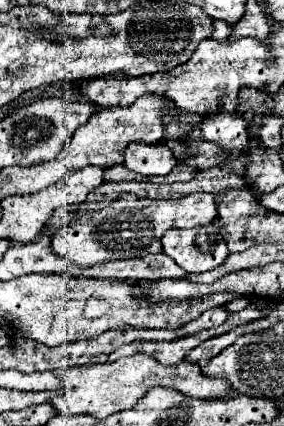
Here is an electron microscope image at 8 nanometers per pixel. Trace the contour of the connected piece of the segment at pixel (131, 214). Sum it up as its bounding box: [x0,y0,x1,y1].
[51,193,217,267]

